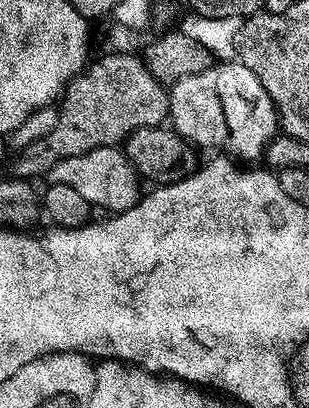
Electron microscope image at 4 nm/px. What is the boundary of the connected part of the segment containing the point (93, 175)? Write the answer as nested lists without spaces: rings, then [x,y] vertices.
[[[120,146],[95,148],[60,160],[49,171],[47,179],[49,183],[71,185],[71,189],[76,189],[82,197],[87,197],[94,208],[106,207],[106,212],[109,213],[131,209],[131,205],[135,205],[143,194],[142,180]]]

